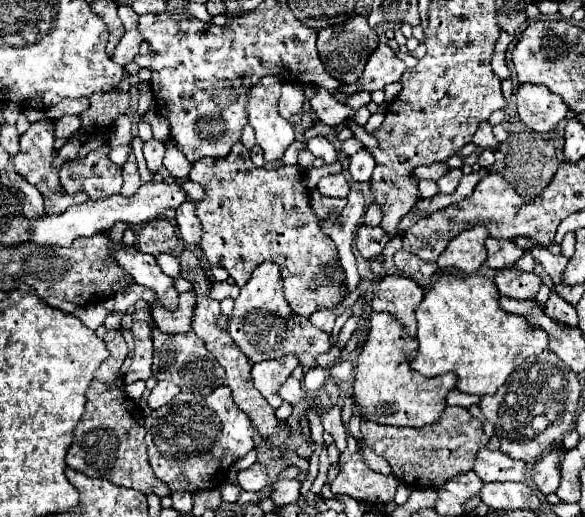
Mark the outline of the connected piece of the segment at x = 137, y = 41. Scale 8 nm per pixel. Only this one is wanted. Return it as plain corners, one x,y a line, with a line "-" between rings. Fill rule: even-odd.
129,30
129,32
125,32
111,58
113,58
119,66
127,66
127,64
133,62
133,58
139,54
141,42
143,42
143,36
141,36
139,30

